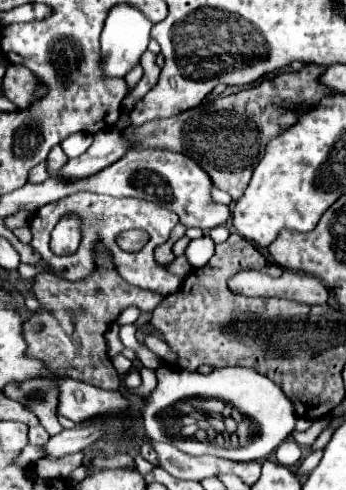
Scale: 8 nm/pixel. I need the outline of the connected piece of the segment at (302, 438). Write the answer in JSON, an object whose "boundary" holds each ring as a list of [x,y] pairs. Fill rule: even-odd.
{"boundary":[[[323,418],[319,421],[313,421],[309,429],[304,432],[298,432],[294,430],[292,432],[294,440],[300,444],[302,447],[310,447],[321,432],[329,425],[330,419]]]}

